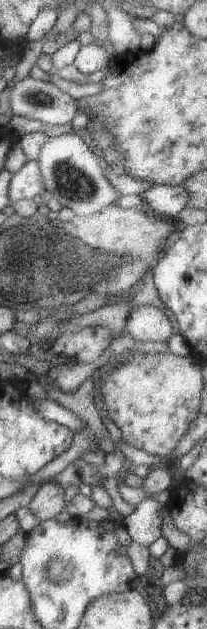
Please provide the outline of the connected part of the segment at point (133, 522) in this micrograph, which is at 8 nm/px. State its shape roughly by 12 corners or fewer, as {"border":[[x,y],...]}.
{"border":[[143,499],[121,518],[132,540],[147,549],[162,534],[161,504]]}

